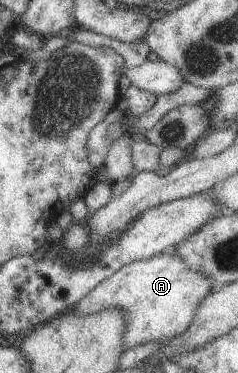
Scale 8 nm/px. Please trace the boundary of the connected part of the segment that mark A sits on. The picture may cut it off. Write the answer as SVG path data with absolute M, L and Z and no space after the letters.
M161 252L146 260L124 265L111 277L96 285L78 301L73 313L92 314L109 308L121 308L126 313L124 349L148 341L160 342L187 331L196 316L201 301L219 287L205 272L189 267L175 252Z

